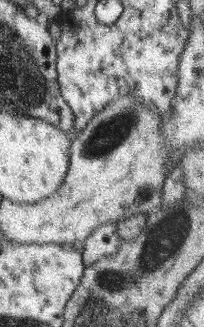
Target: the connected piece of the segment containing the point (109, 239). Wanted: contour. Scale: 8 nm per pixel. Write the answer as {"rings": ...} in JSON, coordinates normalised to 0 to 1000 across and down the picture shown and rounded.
{"rings":[[[569,676],[475,694],[475,706],[456,706],[456,719],[436,719],[412,737],[407,807],[426,817],[495,789],[544,783],[544,774],[574,774],[593,737],[593,725],[574,719]]]}

